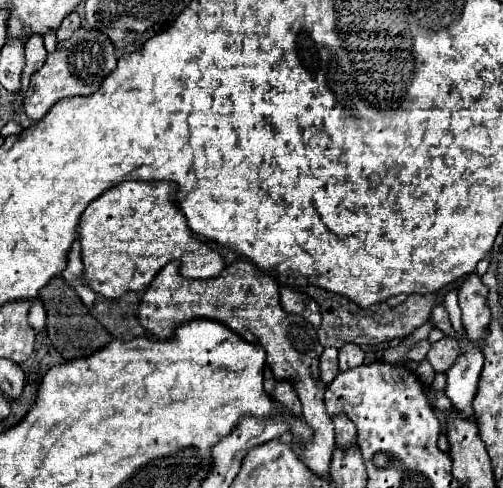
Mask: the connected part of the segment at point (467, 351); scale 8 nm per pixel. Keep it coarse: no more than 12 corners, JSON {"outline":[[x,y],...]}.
{"outline":[[467,338],[447,372],[445,394],[455,410],[475,420],[483,354]]}

